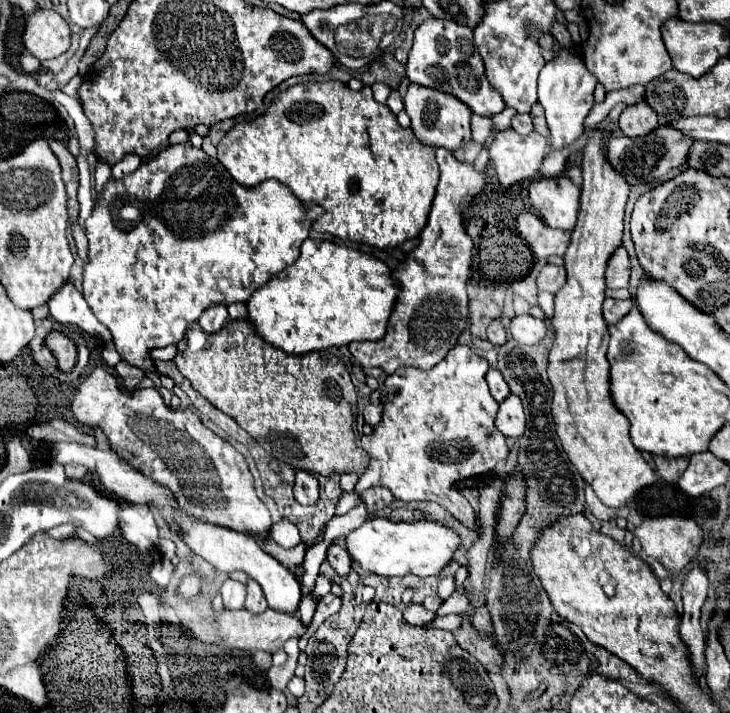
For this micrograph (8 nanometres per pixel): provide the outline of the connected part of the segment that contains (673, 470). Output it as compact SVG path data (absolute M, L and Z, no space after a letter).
M654 457L656 463L656 473L668 481L668 483L678 483L680 475L686 471L688 467L688 457L684 459L668 459L668 457Z

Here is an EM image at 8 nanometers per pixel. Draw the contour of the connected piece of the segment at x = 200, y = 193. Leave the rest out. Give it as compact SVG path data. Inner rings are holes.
M190 141L186 143L178 143L178 145L170 145L166 147L164 151L160 151L154 159L148 159L144 161L134 173L128 173L124 175L120 181L110 177L108 183L104 185L104 189L96 195L96 201L94 201L94 209L92 209L92 215L86 219L86 237L88 237L88 261L84 265L84 281L82 281L82 291L84 291L84 299L90 307L90 311L96 315L96 319L108 327L108 331L112 333L112 341L116 345L116 351L120 353L120 357L146 371L146 373L156 373L164 387L172 387L174 381L166 375L162 375L156 365L154 365L154 359L150 357L150 351L156 349L156 347L166 347L166 345L172 345L172 343L178 343L184 333L186 333L186 327L194 321L198 321L198 317L210 307L210 305L230 305L230 303L246 303L252 293L256 289L260 289L264 283L268 283L268 279L272 275L276 275L278 271L282 271L284 267L292 265L296 259L298 259L298 253L300 253L300 245L302 241L308 237L310 233L310 227L314 223L316 217L320 217L324 213L324 209L316 203L304 203L300 201L292 191L290 187L286 187L284 183L276 181L276 179L268 179L264 183L258 183L256 187L244 187L244 185L238 185L232 175L218 163L218 159L206 155L202 149L196 149L190 145Z

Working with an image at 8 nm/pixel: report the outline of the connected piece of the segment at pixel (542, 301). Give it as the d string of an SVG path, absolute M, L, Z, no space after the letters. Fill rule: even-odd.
M540 291L540 293L538 293L538 305L542 307L542 311L546 313L548 319L554 317L554 295L552 295L552 293Z

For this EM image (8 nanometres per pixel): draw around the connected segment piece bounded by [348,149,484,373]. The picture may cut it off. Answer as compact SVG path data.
M436 149L436 161L440 167L440 181L428 223L420 233L420 243L392 269L392 279L396 279L400 291L388 319L386 335L380 341L354 341L348 345L348 351L362 367L380 367L386 373L394 373L398 367L432 369L446 357L460 333L468 327L466 283L474 245L462 225L462 211L472 197L482 191L484 173L474 171L472 165L460 163L444 149Z

